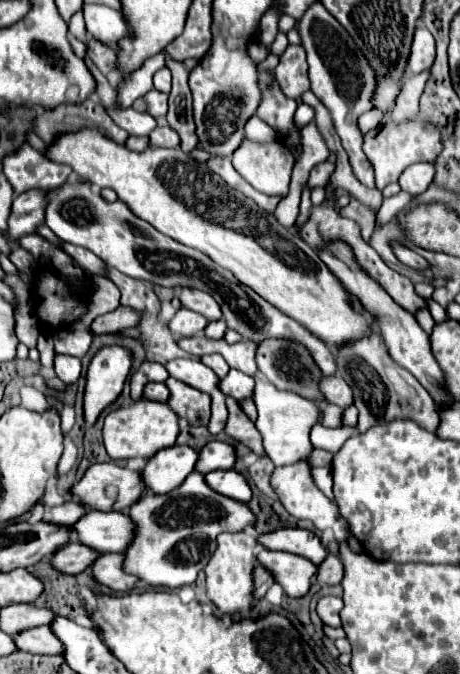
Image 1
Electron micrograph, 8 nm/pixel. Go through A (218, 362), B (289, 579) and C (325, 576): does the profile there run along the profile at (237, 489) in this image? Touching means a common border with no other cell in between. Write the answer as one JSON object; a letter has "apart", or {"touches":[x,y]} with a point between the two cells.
{"A":"apart","B":"apart","C":"apart"}

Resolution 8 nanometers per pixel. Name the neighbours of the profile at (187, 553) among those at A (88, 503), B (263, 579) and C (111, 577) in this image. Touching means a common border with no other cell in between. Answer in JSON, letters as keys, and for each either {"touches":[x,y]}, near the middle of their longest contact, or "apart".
{"A":{"touches":[135,501]},"B":"apart","C":{"touches":[128,572]}}

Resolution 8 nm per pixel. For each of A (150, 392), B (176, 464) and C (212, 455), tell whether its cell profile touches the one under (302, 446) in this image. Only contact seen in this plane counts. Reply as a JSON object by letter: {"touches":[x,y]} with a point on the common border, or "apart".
{"A":"apart","B":"apart","C":"apart"}

